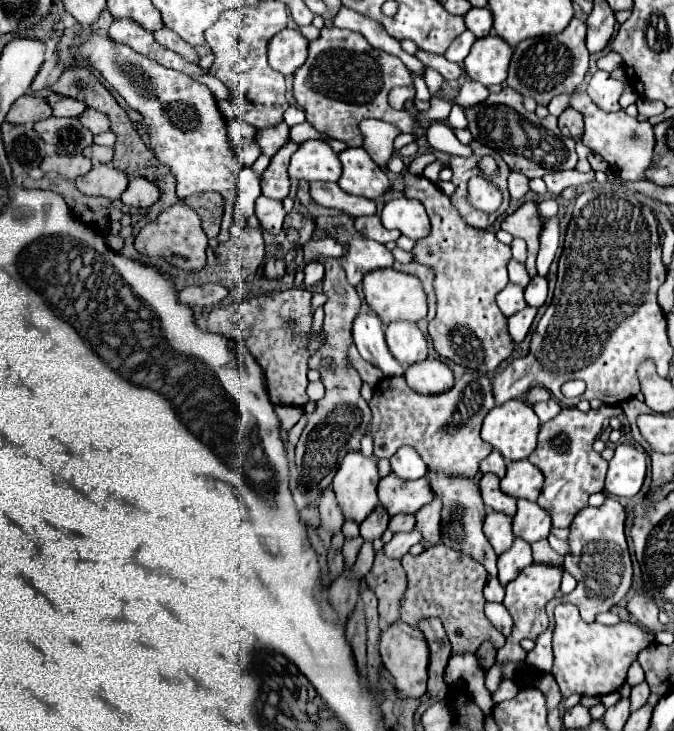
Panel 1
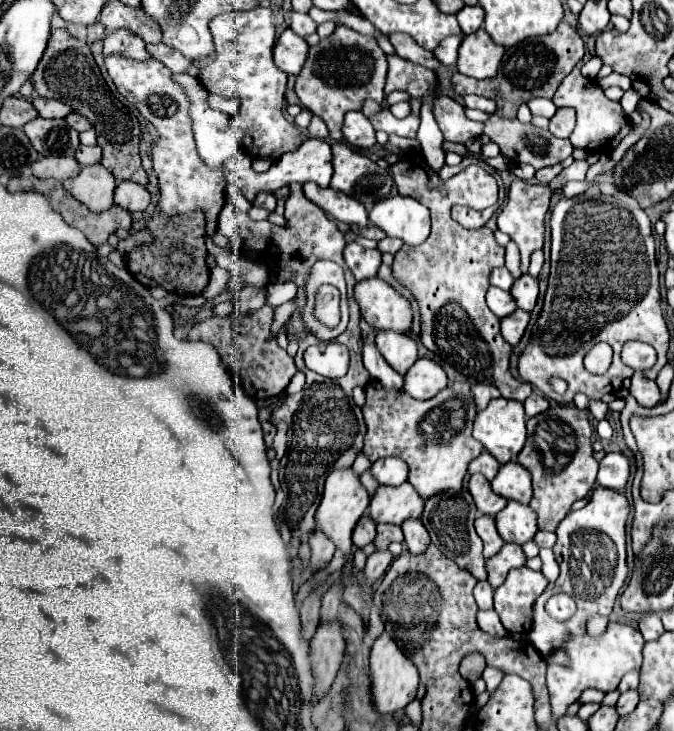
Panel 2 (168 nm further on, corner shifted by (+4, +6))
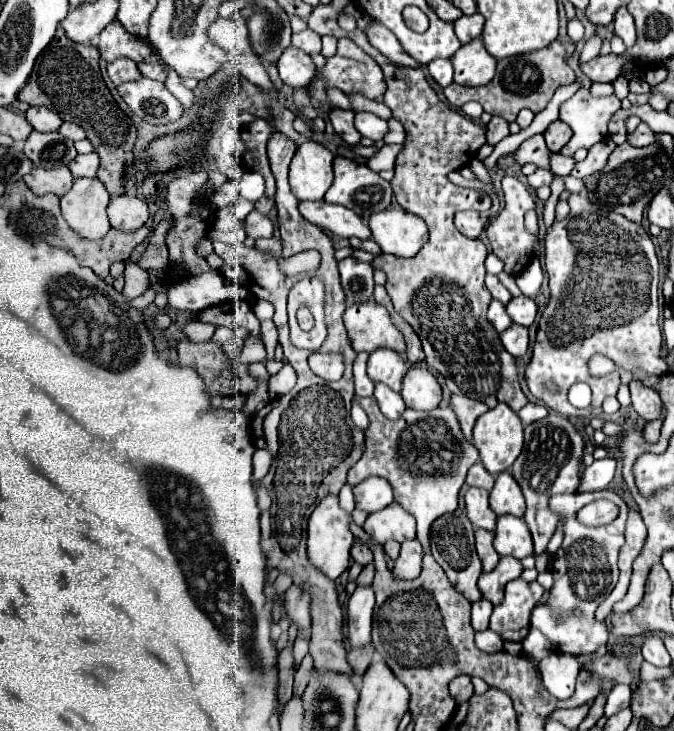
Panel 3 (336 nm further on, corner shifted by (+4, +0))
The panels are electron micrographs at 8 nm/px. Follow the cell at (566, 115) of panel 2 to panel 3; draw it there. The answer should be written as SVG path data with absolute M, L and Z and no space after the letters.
M560 119L554 121L554 123L544 131L546 145L548 145L548 149L554 151L554 153L558 153L558 151L570 141L570 137L572 137L572 129L570 129L566 123L562 123Z

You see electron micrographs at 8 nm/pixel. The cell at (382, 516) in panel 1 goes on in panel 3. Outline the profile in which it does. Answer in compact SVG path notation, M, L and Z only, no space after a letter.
M356 541L356 543L352 545L350 555L352 555L354 561L358 561L358 563L362 563L362 565L372 563L372 551L370 551L370 547L368 547L366 543L362 543L362 541Z

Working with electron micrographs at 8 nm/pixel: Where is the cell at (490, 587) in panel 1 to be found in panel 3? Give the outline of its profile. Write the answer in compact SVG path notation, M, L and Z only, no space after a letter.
M480 599L472 603L472 627L474 631L488 629L488 621L492 615L492 603L488 599Z

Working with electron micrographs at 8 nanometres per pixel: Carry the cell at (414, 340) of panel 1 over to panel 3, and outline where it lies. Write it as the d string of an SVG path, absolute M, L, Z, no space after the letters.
M378 347L376 351L370 353L368 377L374 383L382 381L388 387L392 387L394 391L400 391L406 371L408 371L408 363L398 351L388 349L388 347Z

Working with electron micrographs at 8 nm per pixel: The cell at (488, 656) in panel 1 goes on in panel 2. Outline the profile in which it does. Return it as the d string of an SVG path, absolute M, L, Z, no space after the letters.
M470 653L470 655L466 655L466 657L462 659L462 663L460 663L460 675L462 675L468 683L474 683L474 681L482 675L484 667L486 667L484 657L482 657L480 653Z

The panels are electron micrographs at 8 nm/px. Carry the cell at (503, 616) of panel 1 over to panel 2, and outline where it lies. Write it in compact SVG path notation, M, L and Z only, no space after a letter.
M494 609L492 611L478 611L478 627L484 633L494 635L494 637L506 637L508 635L508 631L500 623L500 617L498 617L498 613Z

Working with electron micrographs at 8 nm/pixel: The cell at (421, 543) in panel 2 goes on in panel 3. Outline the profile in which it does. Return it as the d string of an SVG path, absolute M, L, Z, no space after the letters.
M418 539L404 541L402 549L400 549L400 557L396 559L392 573L402 579L418 577L422 573L422 557L424 557L424 551L422 551L422 543Z

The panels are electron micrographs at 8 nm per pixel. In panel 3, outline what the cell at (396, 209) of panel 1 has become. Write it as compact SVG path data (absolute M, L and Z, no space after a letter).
M384 209L368 219L372 239L380 243L382 253L398 257L414 257L428 241L428 227L418 217L404 209Z

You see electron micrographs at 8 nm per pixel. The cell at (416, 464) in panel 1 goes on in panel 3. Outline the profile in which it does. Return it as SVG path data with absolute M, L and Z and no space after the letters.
M368 477L354 487L354 497L356 497L356 507L364 509L366 513L372 513L392 503L394 491L384 477Z

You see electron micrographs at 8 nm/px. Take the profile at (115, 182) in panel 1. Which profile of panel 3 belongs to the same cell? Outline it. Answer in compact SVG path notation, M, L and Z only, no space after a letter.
M98 177L74 179L72 189L60 197L62 215L68 225L86 239L102 239L108 229L108 191Z

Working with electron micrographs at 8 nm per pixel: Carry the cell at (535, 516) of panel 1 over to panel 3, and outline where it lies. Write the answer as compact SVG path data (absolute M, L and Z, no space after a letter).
M500 515L496 527L494 549L504 557L512 555L516 559L524 559L534 553L534 543L530 529L524 519L514 515Z

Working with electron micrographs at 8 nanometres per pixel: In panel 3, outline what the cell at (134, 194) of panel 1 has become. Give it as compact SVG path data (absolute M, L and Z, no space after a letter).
M118 195L112 197L108 205L108 217L112 227L120 227L122 231L136 231L148 219L148 205L138 197Z

